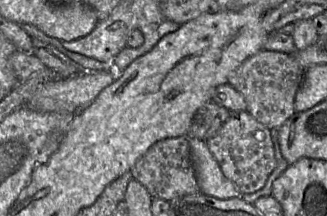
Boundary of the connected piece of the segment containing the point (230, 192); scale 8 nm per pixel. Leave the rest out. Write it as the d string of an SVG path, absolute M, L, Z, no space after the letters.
M188 139L200 192L217 199L241 197L236 185L225 177L205 141Z

